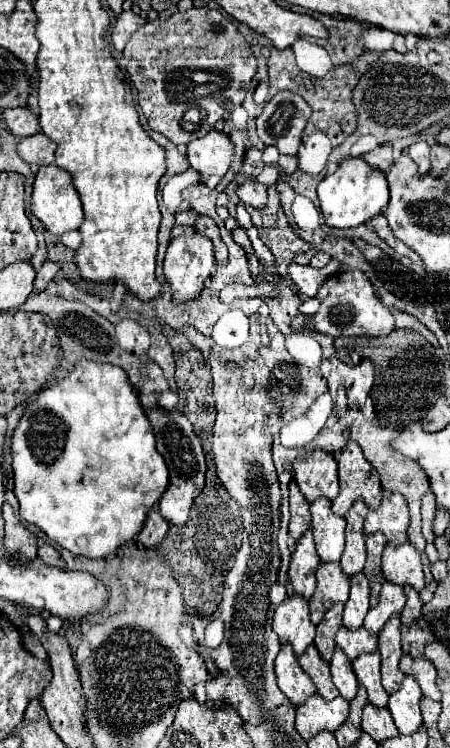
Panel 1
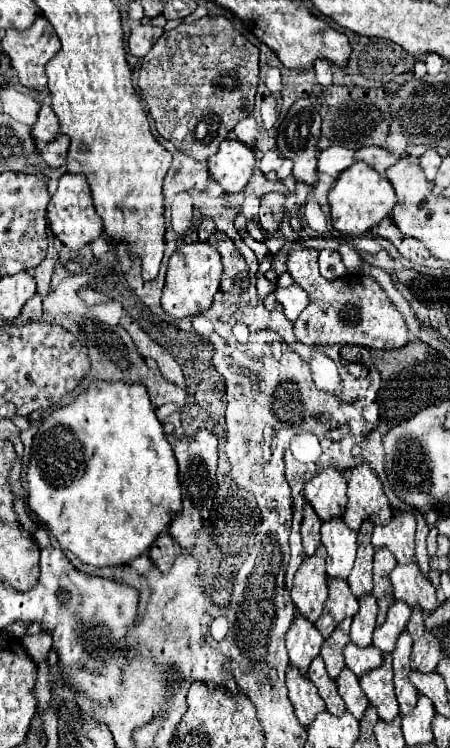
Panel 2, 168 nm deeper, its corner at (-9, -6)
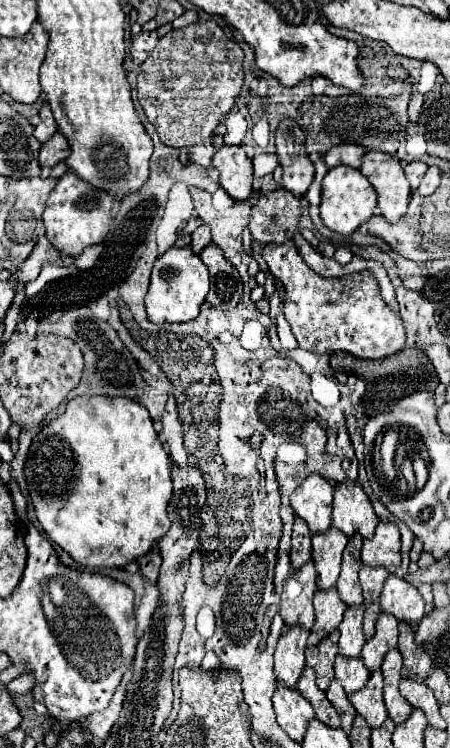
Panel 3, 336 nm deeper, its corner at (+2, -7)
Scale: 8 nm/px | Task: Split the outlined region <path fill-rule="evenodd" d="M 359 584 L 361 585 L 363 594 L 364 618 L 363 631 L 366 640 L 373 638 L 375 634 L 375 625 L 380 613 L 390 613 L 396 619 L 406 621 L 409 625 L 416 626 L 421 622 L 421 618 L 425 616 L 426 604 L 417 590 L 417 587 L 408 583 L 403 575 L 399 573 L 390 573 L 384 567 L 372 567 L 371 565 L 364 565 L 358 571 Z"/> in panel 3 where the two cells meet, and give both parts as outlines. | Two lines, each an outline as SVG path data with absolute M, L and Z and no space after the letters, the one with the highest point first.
M364 565L358 571L359 584L363 594L364 618L363 631L366 640L373 638L378 615L382 613L380 595L390 572L384 567Z
M390 573L380 595L381 610L396 619L416 626L425 616L426 604L417 587L408 583L403 575Z

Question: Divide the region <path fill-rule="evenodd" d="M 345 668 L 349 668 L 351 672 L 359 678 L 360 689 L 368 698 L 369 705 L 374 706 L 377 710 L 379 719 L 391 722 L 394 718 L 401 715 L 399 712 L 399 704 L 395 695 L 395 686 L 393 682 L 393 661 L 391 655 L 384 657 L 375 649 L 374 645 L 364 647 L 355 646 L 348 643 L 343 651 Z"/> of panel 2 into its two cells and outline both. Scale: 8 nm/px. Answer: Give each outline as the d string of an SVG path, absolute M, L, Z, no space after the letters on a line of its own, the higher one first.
M348 643L344 647L343 656L345 668L349 668L359 679L367 672L380 668L385 658L374 645L364 648L353 643Z
M391 655L385 657L382 666L364 674L359 679L360 689L368 698L369 705L377 710L379 719L391 722L401 715L393 682L393 661Z

